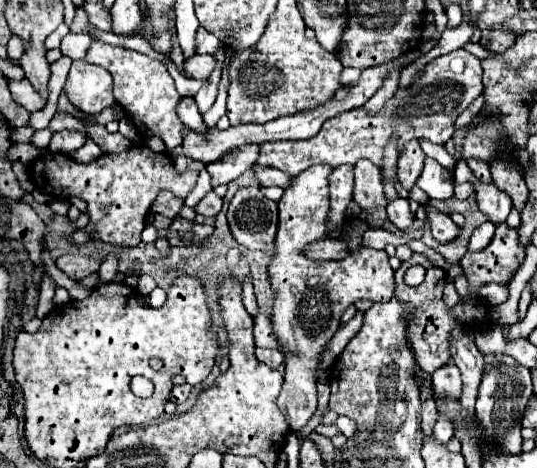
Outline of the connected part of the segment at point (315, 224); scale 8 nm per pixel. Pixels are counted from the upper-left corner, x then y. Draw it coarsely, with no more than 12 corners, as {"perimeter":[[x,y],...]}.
{"perimeter":[[328,165],[278,203],[272,327],[292,431],[316,411],[320,353],[358,299],[394,295],[386,251],[300,251],[328,237]]}

